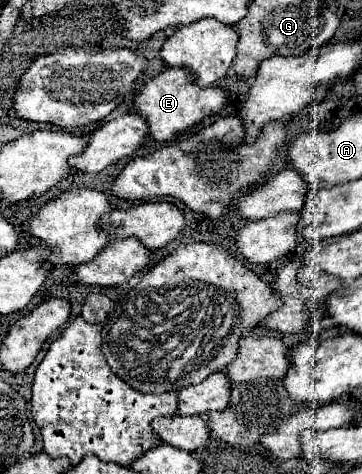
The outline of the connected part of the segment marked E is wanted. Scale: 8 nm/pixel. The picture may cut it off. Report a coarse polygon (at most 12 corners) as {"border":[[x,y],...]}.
{"border":[[165,67],[133,97],[157,143],[227,101],[185,69]]}

